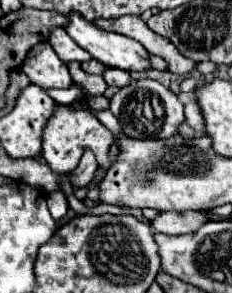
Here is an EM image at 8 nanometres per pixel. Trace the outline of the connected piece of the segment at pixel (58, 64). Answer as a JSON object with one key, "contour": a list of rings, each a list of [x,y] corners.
{"contour":[[[49,42],[37,44],[37,48],[29,52],[29,56],[25,58],[25,64],[21,66],[21,72],[25,72],[33,84],[45,90],[73,86],[67,64],[55,54]]]}

